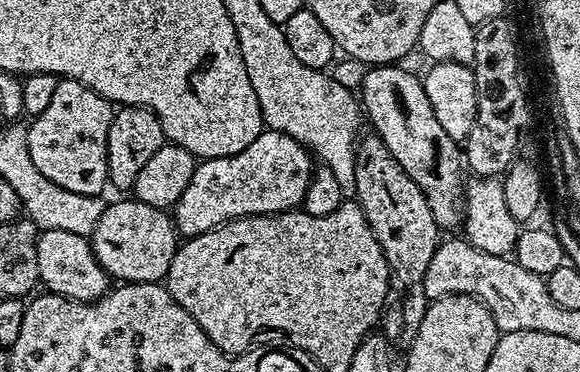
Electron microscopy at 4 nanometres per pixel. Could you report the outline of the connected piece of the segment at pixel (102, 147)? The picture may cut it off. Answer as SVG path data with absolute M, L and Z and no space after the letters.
M59 78L52 102L27 126L27 145L33 164L49 181L72 193L101 196L107 190L108 129L115 108L110 100L75 79Z

